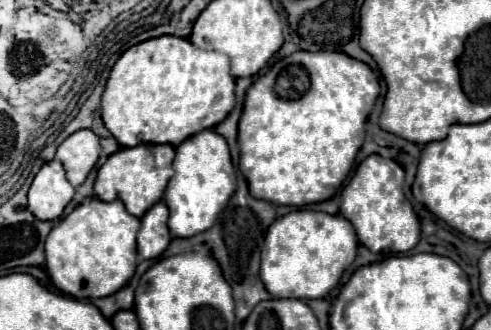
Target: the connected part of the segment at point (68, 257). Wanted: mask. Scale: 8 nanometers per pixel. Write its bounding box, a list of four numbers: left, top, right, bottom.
[45,197,139,299]

